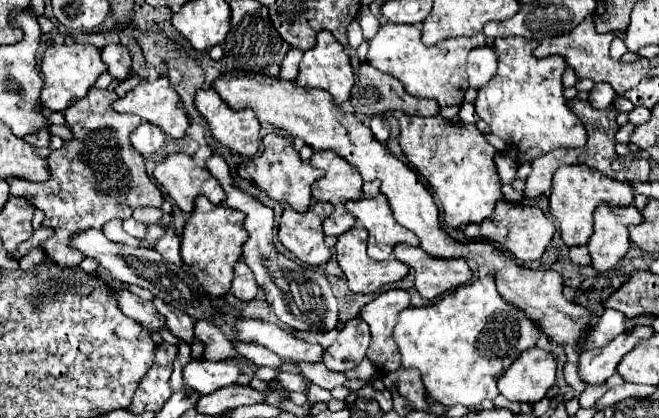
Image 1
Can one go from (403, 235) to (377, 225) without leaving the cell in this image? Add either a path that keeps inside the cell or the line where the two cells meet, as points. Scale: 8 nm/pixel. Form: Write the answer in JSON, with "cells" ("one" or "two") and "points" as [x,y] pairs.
{"cells":"one","points":[[385,240]]}

